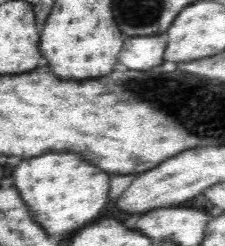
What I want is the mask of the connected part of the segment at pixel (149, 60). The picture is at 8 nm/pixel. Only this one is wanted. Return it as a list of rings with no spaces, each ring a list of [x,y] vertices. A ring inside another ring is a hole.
[[[166,35],[125,37],[124,49],[122,49],[118,61],[124,63],[128,69],[150,71],[152,67],[156,67],[156,65],[160,65],[164,61]]]

